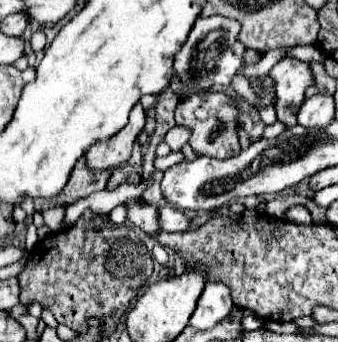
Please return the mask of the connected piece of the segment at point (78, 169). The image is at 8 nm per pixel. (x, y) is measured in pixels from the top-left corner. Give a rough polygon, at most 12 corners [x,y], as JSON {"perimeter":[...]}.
{"perimeter":[[81,156],[55,198],[37,198],[35,210],[73,204],[103,190],[111,170],[91,170]]}

